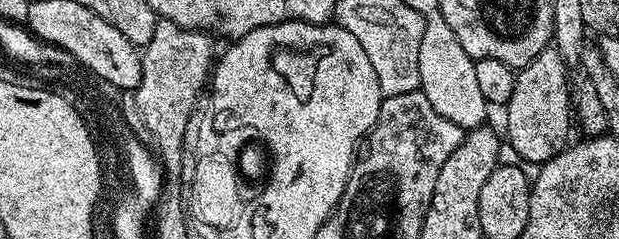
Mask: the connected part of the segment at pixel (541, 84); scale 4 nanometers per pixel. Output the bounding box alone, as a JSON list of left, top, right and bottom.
[504,46,571,166]

